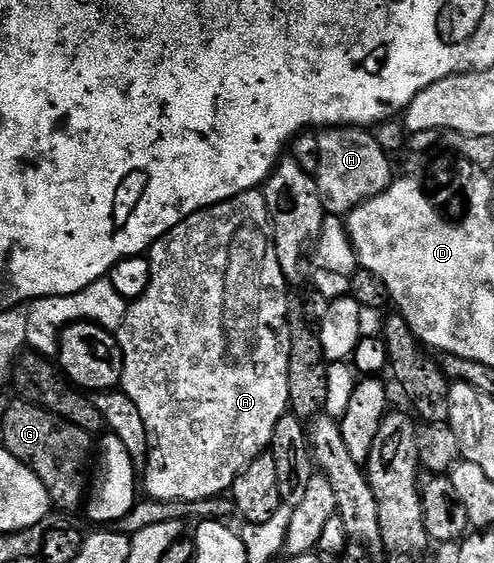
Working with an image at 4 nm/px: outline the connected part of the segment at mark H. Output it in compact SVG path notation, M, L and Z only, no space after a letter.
M330 126L318 135L321 137L317 140L318 160L317 168L315 167L315 179L319 186L321 205L325 208L326 213L340 218L344 217L363 202L383 194L383 190L389 188L391 183L391 175L389 176L390 153L385 151L380 139L374 133L372 136L369 132L372 131L361 126Z

